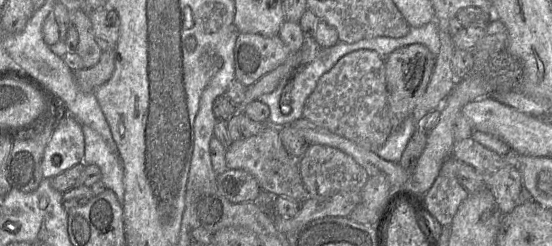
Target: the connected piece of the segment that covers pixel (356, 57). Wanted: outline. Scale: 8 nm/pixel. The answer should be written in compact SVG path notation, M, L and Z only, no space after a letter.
M373 50L348 53L319 79L306 100L303 118L377 153L392 132L385 61Z

